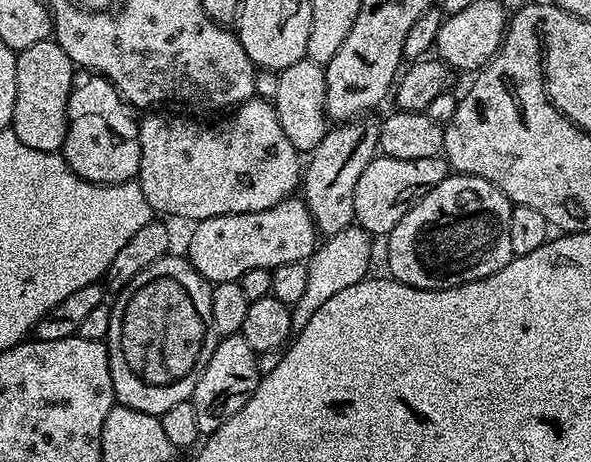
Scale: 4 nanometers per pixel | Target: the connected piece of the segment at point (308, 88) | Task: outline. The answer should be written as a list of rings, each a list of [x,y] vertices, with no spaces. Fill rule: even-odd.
[[[309,58],[292,62],[283,72],[277,73],[276,98],[273,100],[276,118],[284,138],[288,138],[291,149],[299,154],[309,154],[320,146],[328,131],[326,114],[326,69]]]

